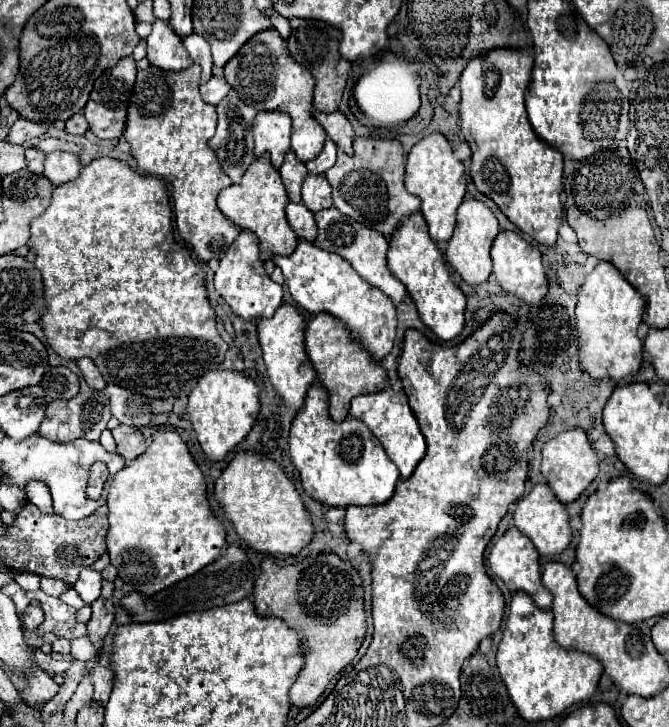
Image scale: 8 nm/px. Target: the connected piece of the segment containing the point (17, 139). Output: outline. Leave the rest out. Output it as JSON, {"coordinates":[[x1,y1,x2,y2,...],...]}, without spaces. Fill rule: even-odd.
{"coordinates":[[18,119,10,129,7,137,9,143,24,143,34,137,42,137,46,133,46,125,32,123,28,119]]}

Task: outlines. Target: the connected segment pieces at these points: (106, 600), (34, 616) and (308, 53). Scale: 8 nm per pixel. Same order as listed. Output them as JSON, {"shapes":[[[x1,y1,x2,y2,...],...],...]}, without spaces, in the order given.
{"shapes":[[[104,581,102,587,102,595,100,599,96,599,90,607,92,607,92,619,86,625,86,635,90,637,94,649,96,649,96,659,102,655,102,647,104,647,104,637,108,635,112,621,114,621,114,585]],[[28,605,26,611,20,615,20,619,22,619,24,629,28,629,28,631,36,631,38,625,44,621,44,613,42,613,42,609,40,609,38,605]],[[292,19,292,35,288,37,288,49,290,55,302,63,306,69,312,71,312,75,316,77,316,87,314,87,314,107,318,111,336,111,346,87,346,81,342,75,336,73,336,63,340,59,340,39,342,33,340,29,324,23,324,21,312,21,312,19]]]}

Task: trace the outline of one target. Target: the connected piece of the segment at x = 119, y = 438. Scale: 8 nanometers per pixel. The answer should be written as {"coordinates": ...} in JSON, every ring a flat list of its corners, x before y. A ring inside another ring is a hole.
{"coordinates":[[118,425,114,431,114,441,116,441,116,453,124,457,126,461,136,459,146,451,146,439,140,433,138,427,128,427,128,425]]}

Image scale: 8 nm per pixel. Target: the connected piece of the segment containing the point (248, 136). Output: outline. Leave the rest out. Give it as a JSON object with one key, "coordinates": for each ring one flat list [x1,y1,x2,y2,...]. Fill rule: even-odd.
{"coordinates":[[234,91,218,103,218,129,216,135,210,139,210,147,216,151,218,161,232,183,240,183,244,171,254,161,254,137,252,137,252,121,256,117,256,109,246,105]]}

